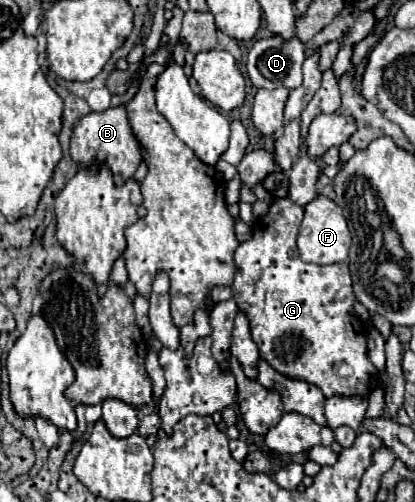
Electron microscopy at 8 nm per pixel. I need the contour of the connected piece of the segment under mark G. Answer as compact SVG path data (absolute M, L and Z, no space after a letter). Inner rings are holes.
M290 198L274 200L268 214L256 222L252 238L236 248L236 278L232 284L232 294L238 308L250 320L252 340L258 346L260 358L264 358L276 372L288 374L288 378L304 378L318 386L326 398L332 396L368 396L378 386L378 370L368 358L366 350L366 328L352 314L354 292L348 264L332 264L328 270L322 266L306 264L300 260L296 250L296 236L300 222L304 218L304 208Z

